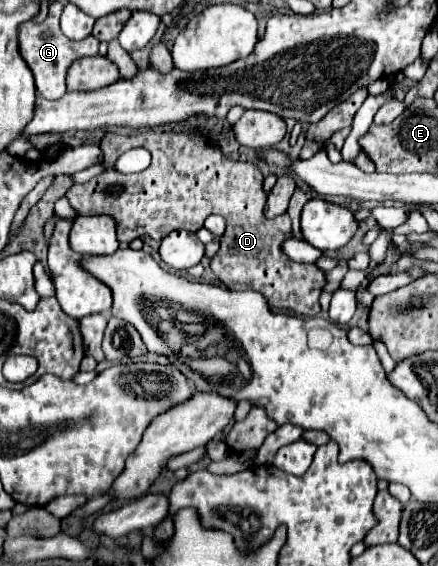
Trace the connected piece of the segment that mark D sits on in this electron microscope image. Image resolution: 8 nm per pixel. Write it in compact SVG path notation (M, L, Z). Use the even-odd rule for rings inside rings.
M107 132L101 140L101 150L103 150L103 172L91 178L83 186L71 186L67 190L69 204L77 214L81 216L91 216L91 214L111 214L117 220L117 238L119 242L131 242L141 236L149 236L153 240L163 240L169 232L183 228L189 232L197 232L203 226L203 220L209 214L221 214L227 220L227 230L223 234L221 250L219 254L211 260L211 270L215 276L229 288L229 290L255 290L265 296L271 308L279 310L293 310L295 314L301 316L317 316L321 312L319 304L319 294L325 286L325 276L323 270L319 270L315 264L301 264L289 260L281 250L279 244L291 234L291 220L287 214L279 216L277 220L267 220L263 216L263 204L267 200L263 192L263 174L259 168L251 162L233 162L231 158L223 156L217 148L209 146L201 136L195 134L175 134L175 132L141 132L133 136L119 136L113 132ZM115 146L123 146L125 150L131 148L145 148L151 152L153 160L147 170L139 174L119 174L115 170L115 160L119 156L119 150Z

